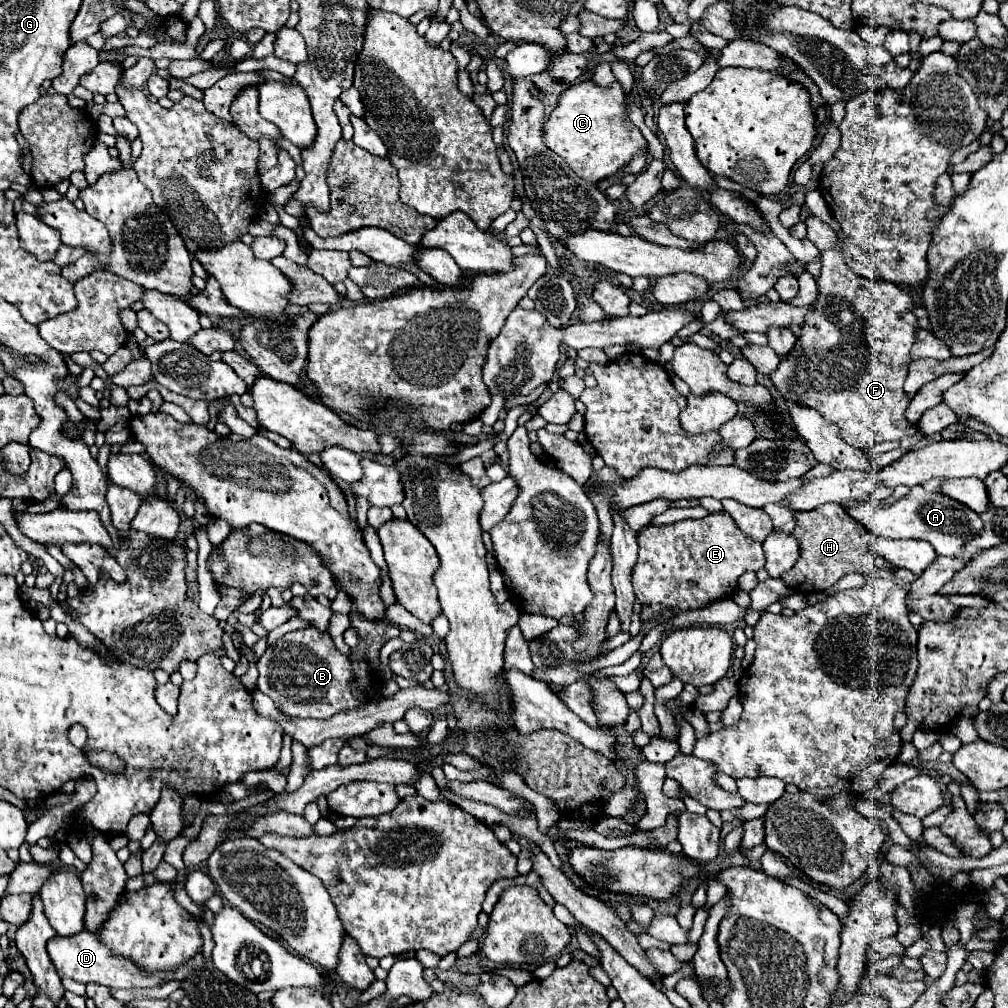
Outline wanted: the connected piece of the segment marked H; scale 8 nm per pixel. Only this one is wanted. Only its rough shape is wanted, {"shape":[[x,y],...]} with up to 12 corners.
{"shape":[[841,505],[795,513],[799,559],[781,579],[825,591],[883,565]]}

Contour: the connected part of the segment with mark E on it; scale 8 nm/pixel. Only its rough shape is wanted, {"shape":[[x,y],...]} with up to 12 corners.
{"shape":[[725,511],[639,531],[643,623],[765,565]]}

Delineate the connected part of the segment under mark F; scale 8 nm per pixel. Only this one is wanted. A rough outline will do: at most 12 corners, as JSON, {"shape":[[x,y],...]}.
{"shape":[[821,255],[771,381],[869,449],[919,433],[903,391],[917,317]]}

